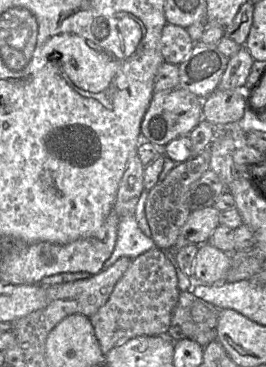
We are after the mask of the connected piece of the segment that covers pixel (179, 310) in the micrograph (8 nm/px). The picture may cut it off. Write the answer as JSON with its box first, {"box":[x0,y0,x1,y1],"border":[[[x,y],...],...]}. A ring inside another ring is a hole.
{"box":[167,291,220,347],"border":[[[191,291],[180,292],[171,314],[167,336],[172,341],[189,339],[205,347],[217,340],[220,309],[195,296]]]}

